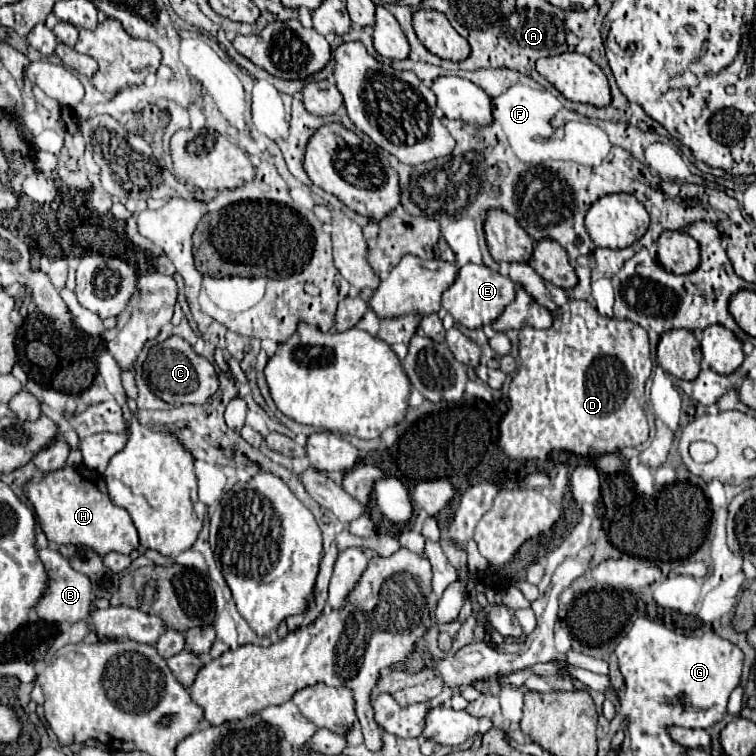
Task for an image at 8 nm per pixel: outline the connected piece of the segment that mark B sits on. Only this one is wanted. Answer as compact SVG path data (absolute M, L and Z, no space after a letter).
M53 547L39 549L39 559L45 565L45 571L47 571L47 577L49 577L49 585L47 585L47 593L41 597L41 601L37 601L33 611L43 621L49 621L49 623L63 623L63 621L77 623L83 617L87 617L89 615L89 607L91 607L91 599L93 599L89 577L85 577L83 573L77 573L69 565L69 561Z

